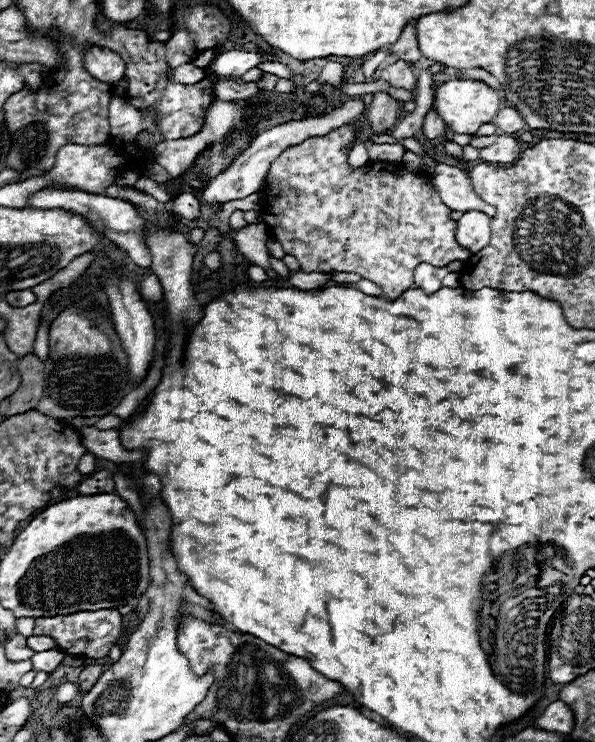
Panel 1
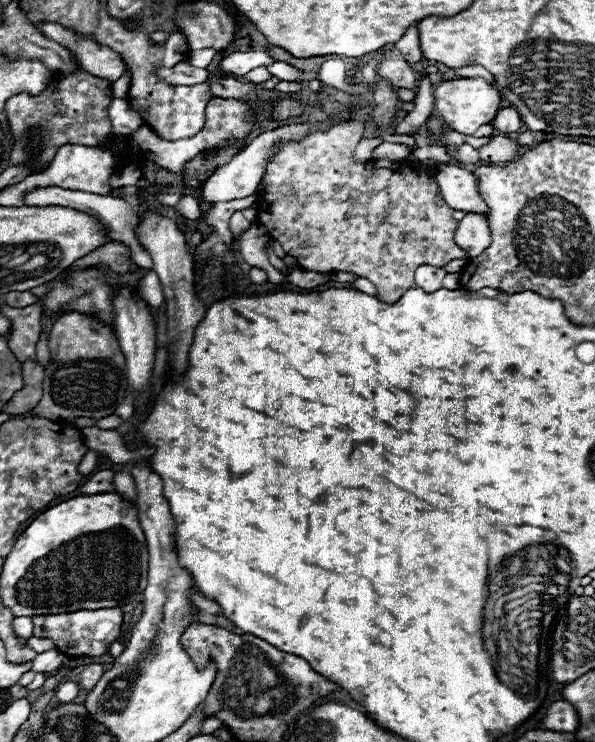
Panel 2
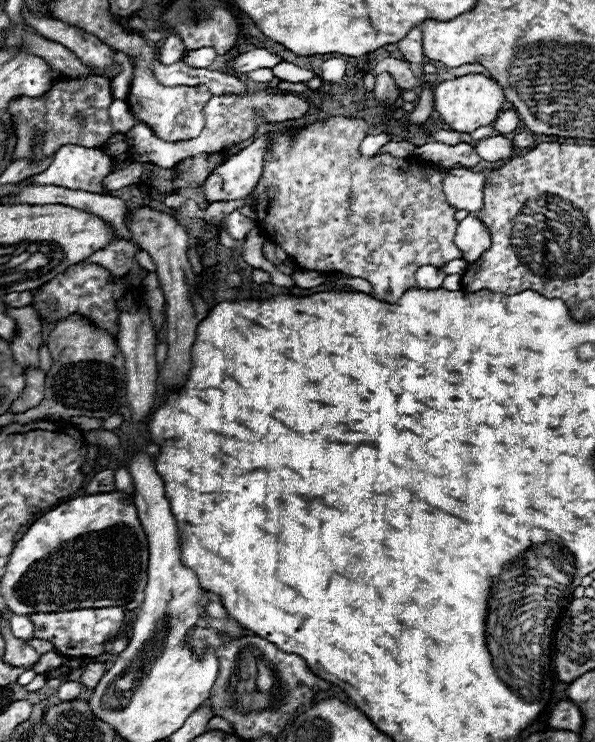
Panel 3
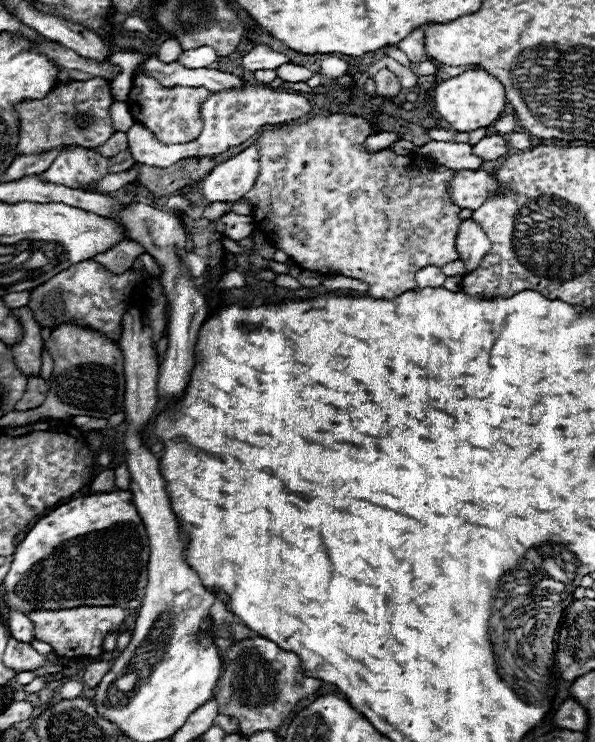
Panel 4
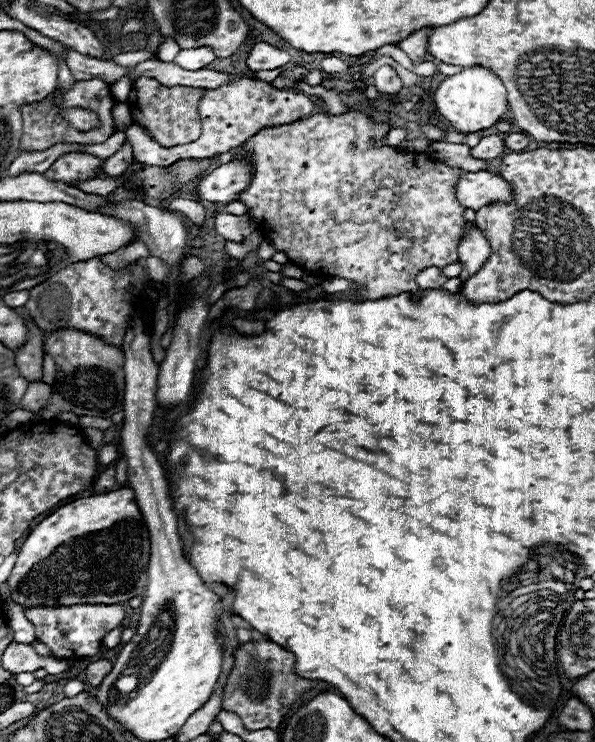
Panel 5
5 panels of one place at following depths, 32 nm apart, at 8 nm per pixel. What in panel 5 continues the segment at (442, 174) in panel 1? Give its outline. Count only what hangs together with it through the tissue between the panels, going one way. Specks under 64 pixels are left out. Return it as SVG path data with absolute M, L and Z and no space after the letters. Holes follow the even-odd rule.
M464 172L456 182L458 204L478 210L492 200L510 200L510 186L492 172Z

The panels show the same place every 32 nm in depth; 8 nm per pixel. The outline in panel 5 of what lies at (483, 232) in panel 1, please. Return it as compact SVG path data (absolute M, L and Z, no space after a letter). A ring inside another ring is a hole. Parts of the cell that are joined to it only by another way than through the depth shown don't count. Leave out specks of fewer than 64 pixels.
M466 222L466 232L458 244L458 260L462 262L460 280L464 282L468 276L476 274L476 270L480 270L488 254L490 254L488 238L482 234L482 230L476 224Z

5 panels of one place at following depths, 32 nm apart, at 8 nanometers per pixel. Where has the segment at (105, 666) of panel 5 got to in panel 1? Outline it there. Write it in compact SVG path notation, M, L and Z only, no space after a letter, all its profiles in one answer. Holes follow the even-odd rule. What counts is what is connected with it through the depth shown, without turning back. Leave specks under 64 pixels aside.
M86 666L82 672L80 672L80 676L78 676L78 690L80 692L88 692L94 684L96 684L96 680L100 678L100 674L102 674L102 666Z

